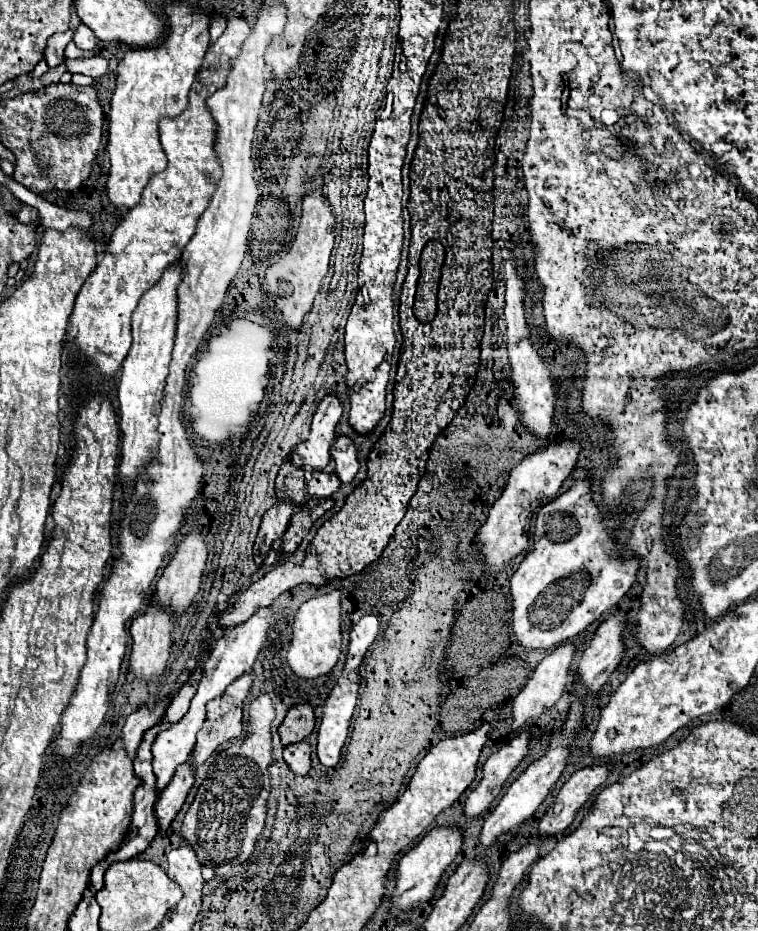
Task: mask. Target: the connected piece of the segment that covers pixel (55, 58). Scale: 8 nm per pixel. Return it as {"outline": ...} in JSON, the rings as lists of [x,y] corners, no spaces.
{"outline":[[[67,30],[67,32],[57,32],[55,36],[51,36],[47,40],[47,48],[45,48],[45,60],[49,64],[49,68],[53,66],[59,66],[61,60],[65,58],[63,52],[65,52],[65,46],[71,42],[71,36],[73,36],[73,30]]]}

